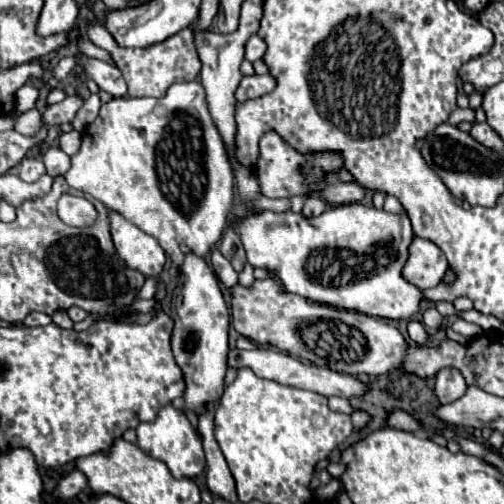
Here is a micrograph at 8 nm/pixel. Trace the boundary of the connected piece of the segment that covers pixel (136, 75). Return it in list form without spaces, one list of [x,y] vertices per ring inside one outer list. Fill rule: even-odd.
[[[91,21],[85,29],[87,29],[89,39],[97,47],[107,49],[111,53],[113,61],[117,63],[119,71],[123,73],[123,79],[127,81],[129,97],[163,97],[171,85],[193,81],[193,79],[197,79],[197,75],[201,71],[201,61],[199,61],[199,55],[195,53],[195,45],[193,45],[193,31],[189,27],[167,37],[167,41],[155,43],[151,47],[135,47],[135,49],[119,47],[115,43],[115,39],[111,37],[111,33],[99,21]]]

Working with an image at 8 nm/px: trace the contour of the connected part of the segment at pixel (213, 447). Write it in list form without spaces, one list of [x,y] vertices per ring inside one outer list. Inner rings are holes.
[[[207,405],[207,413],[199,415],[199,431],[203,435],[203,449],[207,455],[207,487],[215,497],[221,497],[229,503],[237,501],[235,481],[227,467],[227,461],[213,437],[213,409],[215,405]]]

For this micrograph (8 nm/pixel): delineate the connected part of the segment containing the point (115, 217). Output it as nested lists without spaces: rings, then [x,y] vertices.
[[[117,211],[109,213],[111,239],[117,255],[135,271],[141,271],[145,277],[159,275],[165,267],[165,253],[161,245],[139,227],[131,225]]]

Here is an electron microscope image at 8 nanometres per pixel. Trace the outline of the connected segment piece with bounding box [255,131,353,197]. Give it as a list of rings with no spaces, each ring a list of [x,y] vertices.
[[[267,131],[259,141],[259,159],[255,165],[255,173],[259,177],[261,193],[265,197],[295,197],[295,195],[309,195],[319,191],[327,173],[333,173],[339,181],[353,181],[351,173],[343,167],[343,157],[339,153],[311,153],[303,155],[295,151],[277,131]]]

